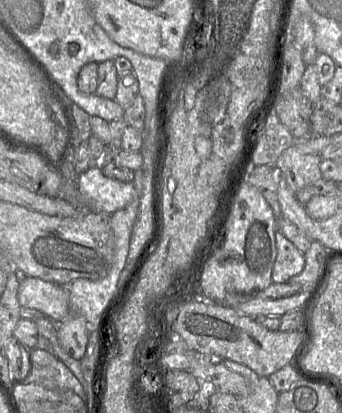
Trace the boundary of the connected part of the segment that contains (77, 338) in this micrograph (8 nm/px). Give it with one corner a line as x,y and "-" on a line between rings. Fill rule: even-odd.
70,312
68,318
57,323
57,336
62,348
74,359
81,360
88,344
88,325
80,314

